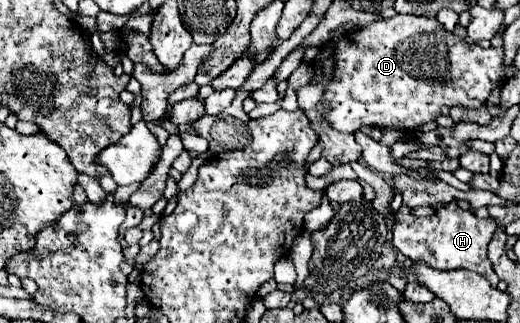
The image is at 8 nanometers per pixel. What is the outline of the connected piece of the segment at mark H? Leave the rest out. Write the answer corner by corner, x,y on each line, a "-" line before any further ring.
448,203
446,207
438,209
432,217
414,217
410,207
402,207
398,213
394,213
392,245
416,263
424,263
426,267
432,267
438,271
470,269
486,277
490,285
496,287
500,279
494,273
492,263
488,261
488,255
486,255
486,247
492,241
496,227
498,223
492,217
480,219
472,211
460,209
456,203

